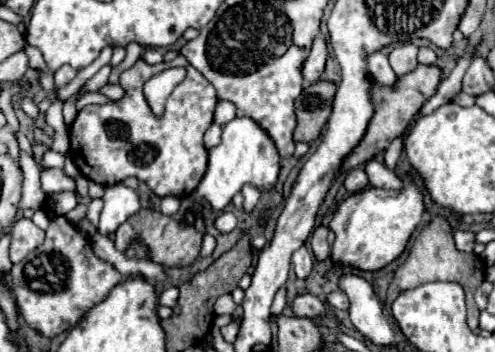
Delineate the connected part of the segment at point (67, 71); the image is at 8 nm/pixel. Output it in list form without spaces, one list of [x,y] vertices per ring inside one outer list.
[[[62,65],[56,73],[54,73],[54,81],[56,81],[56,85],[58,87],[64,87],[64,85],[68,85],[74,77],[76,77],[76,69],[74,67],[70,67],[70,65]]]

